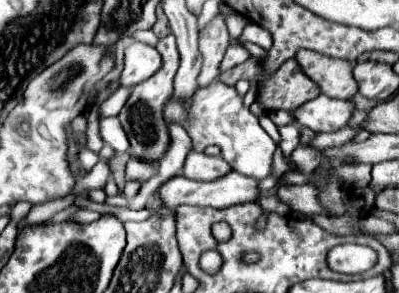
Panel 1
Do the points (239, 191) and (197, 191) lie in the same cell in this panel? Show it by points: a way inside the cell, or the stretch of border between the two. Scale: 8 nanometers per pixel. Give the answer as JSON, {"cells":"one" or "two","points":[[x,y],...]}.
{"cells":"one","points":[[218,186]]}

